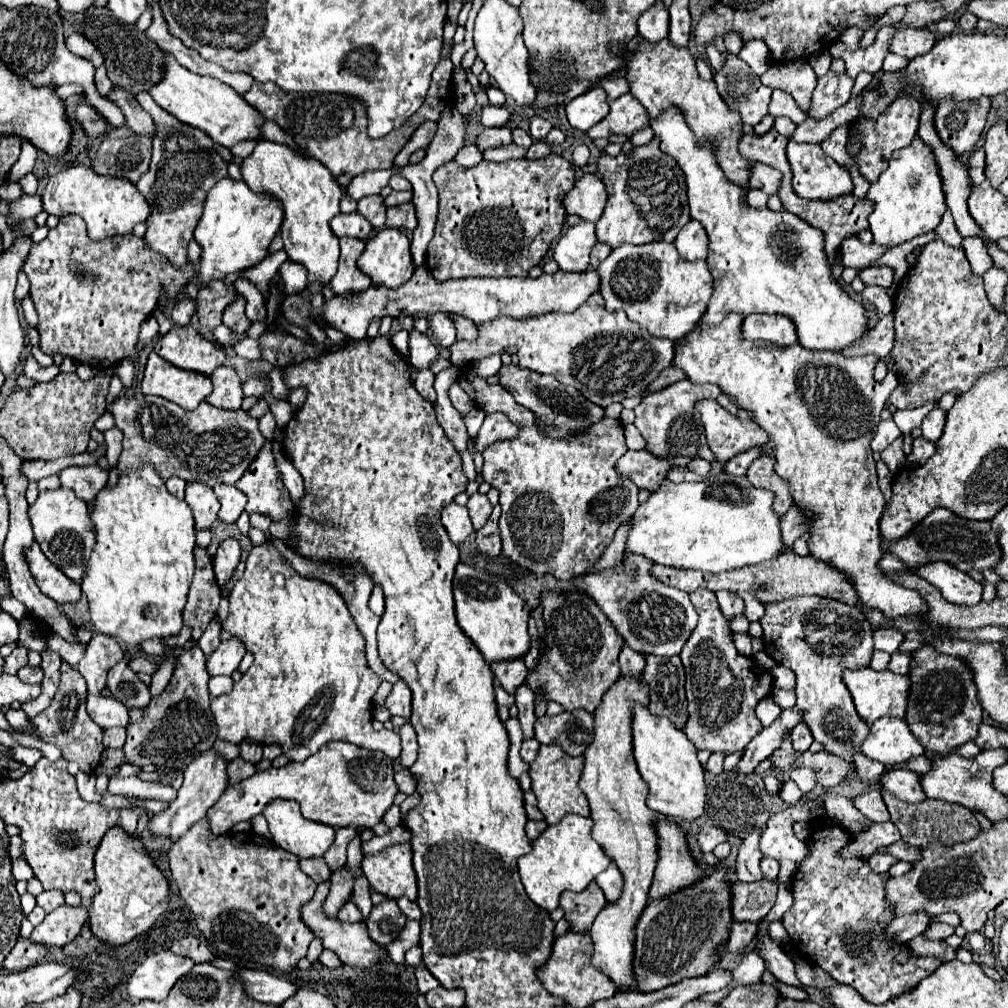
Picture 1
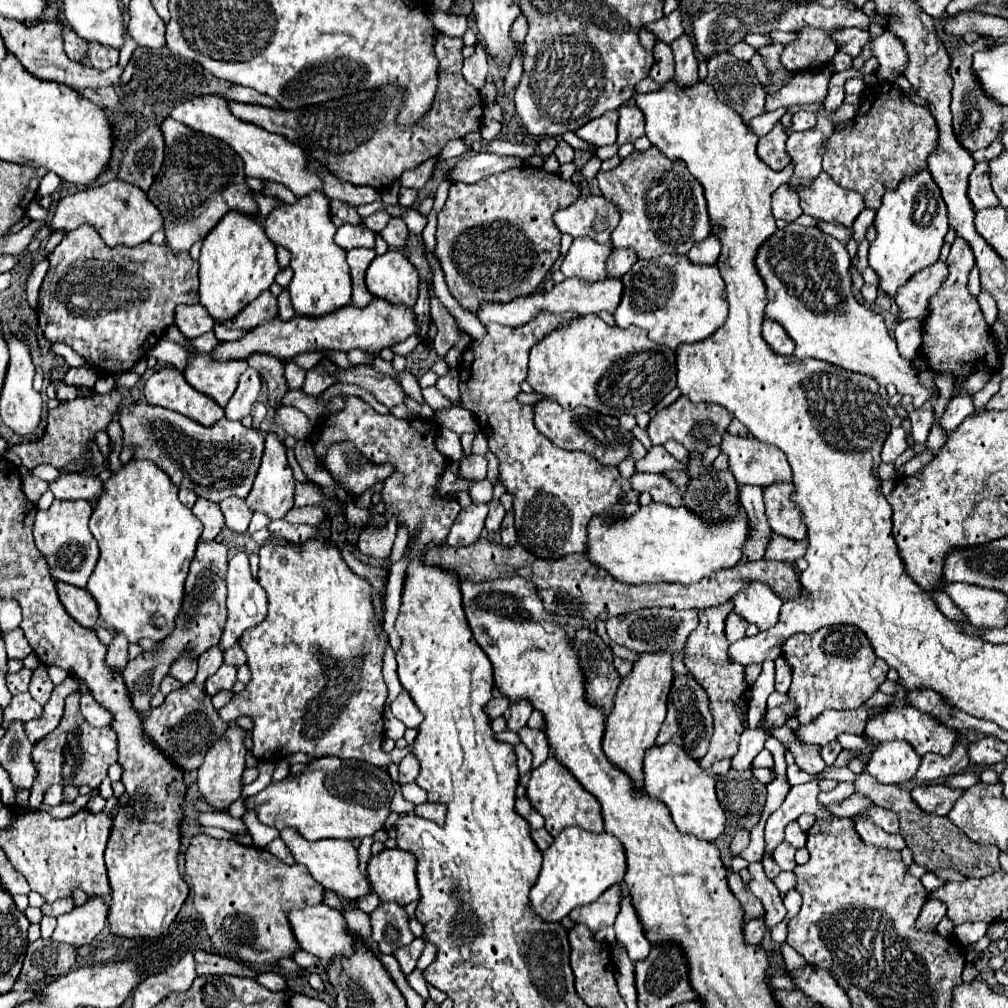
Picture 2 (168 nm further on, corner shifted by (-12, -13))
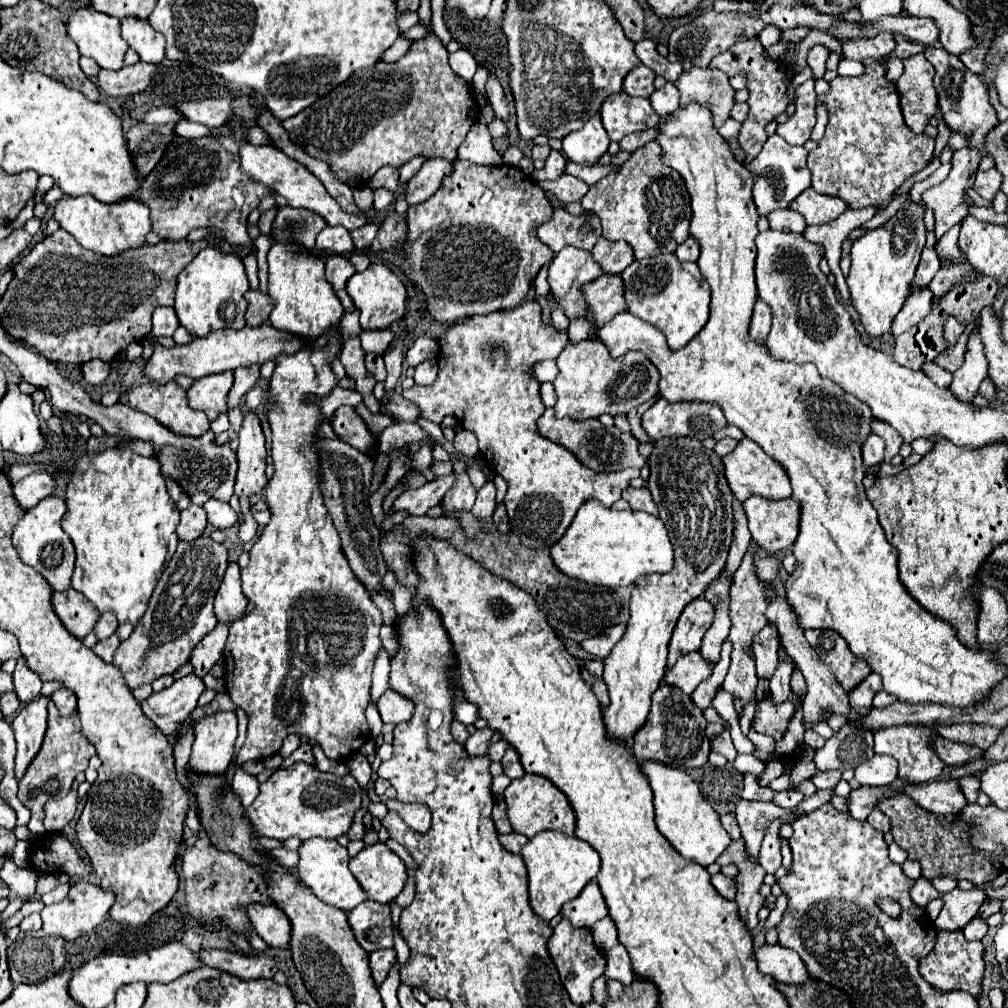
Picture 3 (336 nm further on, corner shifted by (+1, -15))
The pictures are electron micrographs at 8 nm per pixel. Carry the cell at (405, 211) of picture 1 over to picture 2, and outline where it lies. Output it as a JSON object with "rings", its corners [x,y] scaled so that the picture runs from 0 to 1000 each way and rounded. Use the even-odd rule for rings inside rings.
{"rings":[[[390,216],[386,218],[384,226],[378,228],[378,234],[382,236],[382,240],[390,246],[402,246],[402,236],[406,236],[406,226],[400,220],[400,216]]]}

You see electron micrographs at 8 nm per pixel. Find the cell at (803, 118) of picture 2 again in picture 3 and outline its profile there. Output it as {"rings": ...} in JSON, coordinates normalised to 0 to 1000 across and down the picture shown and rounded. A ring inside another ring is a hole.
{"rings":[[[802,77],[790,87],[790,113],[772,125],[772,133],[786,145],[798,145],[804,139],[806,127],[810,123],[809,78]]]}

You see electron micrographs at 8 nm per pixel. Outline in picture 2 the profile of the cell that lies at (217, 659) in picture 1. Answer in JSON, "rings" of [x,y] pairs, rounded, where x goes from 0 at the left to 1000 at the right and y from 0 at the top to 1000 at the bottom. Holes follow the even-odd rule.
{"rings":[[[221,659],[207,675],[205,675],[205,687],[209,690],[213,690],[215,687],[219,685],[229,685],[231,679],[235,677],[235,663],[233,661],[227,661],[227,659]]]}

